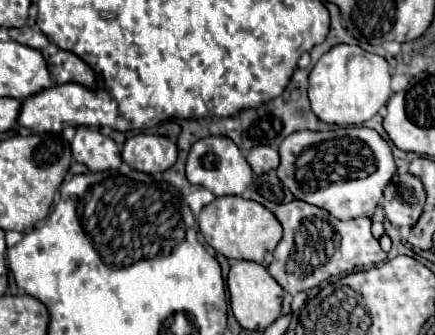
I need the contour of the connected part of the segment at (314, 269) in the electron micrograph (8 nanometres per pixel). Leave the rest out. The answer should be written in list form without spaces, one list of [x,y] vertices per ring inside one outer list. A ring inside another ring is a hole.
[[[292,200],[288,204],[280,204],[274,210],[274,216],[284,228],[284,236],[274,248],[274,260],[268,266],[270,276],[292,296],[298,292],[306,292],[330,276],[338,276],[344,272],[354,272],[364,266],[374,266],[386,260],[386,252],[380,248],[378,240],[372,236],[370,218],[354,218],[348,222],[342,222],[328,212],[310,206],[302,200]],[[328,226],[330,230],[338,234],[338,244],[332,248],[332,232],[328,238]]]

